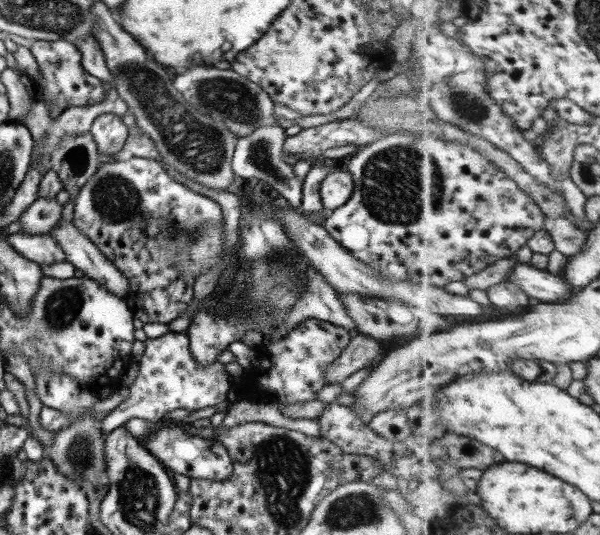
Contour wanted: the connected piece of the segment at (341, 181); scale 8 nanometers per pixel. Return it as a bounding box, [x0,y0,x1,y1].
[320,165,355,212]

